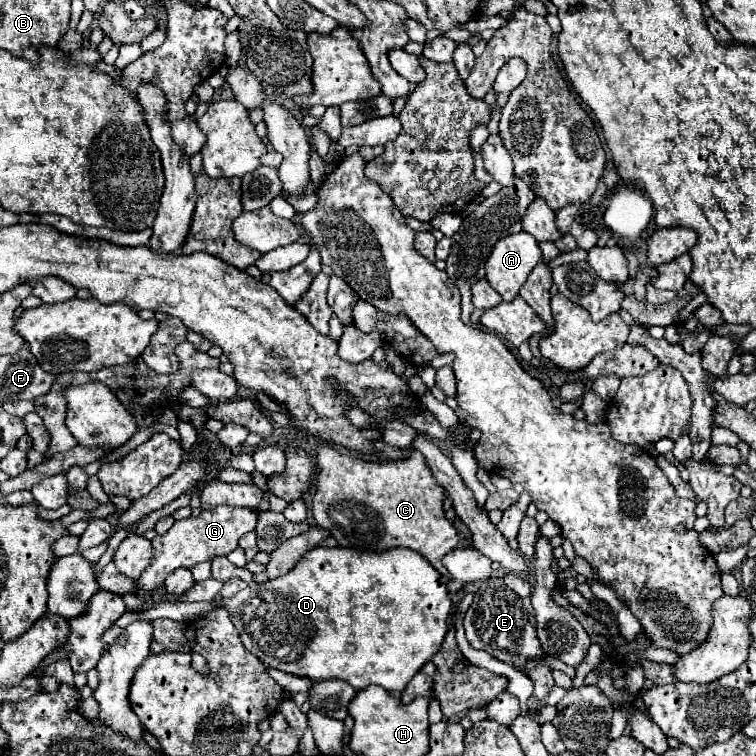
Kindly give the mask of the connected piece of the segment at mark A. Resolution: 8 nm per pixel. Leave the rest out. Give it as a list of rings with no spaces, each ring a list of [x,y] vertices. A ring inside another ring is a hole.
[[[527,231],[513,233],[493,245],[485,263],[485,275],[505,301],[513,301],[539,261],[541,249],[535,237]]]

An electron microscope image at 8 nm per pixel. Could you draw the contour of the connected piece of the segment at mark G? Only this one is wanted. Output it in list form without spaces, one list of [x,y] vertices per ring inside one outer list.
[[[229,505],[201,511],[197,517],[187,517],[187,519],[175,521],[173,527],[165,535],[157,535],[153,539],[153,549],[155,549],[155,561],[153,563],[155,565],[151,565],[147,571],[141,573],[141,577],[137,581],[135,595],[139,599],[143,599],[149,593],[155,593],[159,587],[163,587],[167,575],[179,567],[191,569],[193,565],[203,563],[203,561],[211,561],[217,555],[231,553],[233,549],[237,549],[239,537],[253,531],[255,523],[257,523],[257,511],[255,509],[229,507]]]

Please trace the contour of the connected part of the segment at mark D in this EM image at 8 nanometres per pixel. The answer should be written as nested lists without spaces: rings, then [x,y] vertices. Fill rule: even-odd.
[[[315,547],[309,551],[303,561],[299,561],[285,577],[269,579],[267,583],[249,583],[247,589],[243,589],[239,595],[233,599],[223,599],[223,607],[229,609],[231,621],[237,627],[243,645],[255,653],[267,667],[293,673],[293,675],[305,675],[311,679],[343,679],[355,689],[365,689],[369,685],[379,685],[389,693],[403,691],[407,683],[413,679],[413,675],[427,663],[431,657],[439,651],[445,635],[447,635],[447,619],[451,615],[451,597],[449,591],[443,583],[443,577],[437,569],[429,565],[427,559],[419,557],[419,553],[411,549],[387,549],[387,551],[353,551],[353,549],[343,549],[343,547]]]

